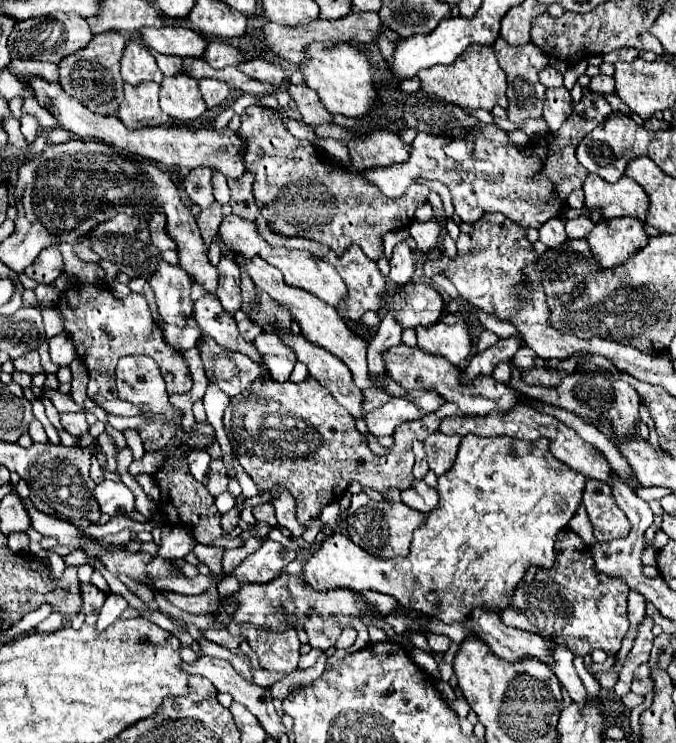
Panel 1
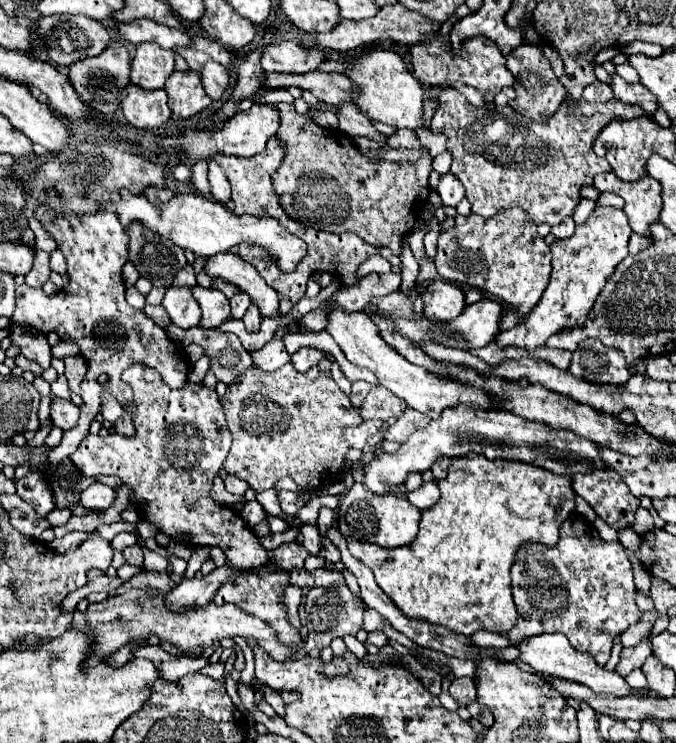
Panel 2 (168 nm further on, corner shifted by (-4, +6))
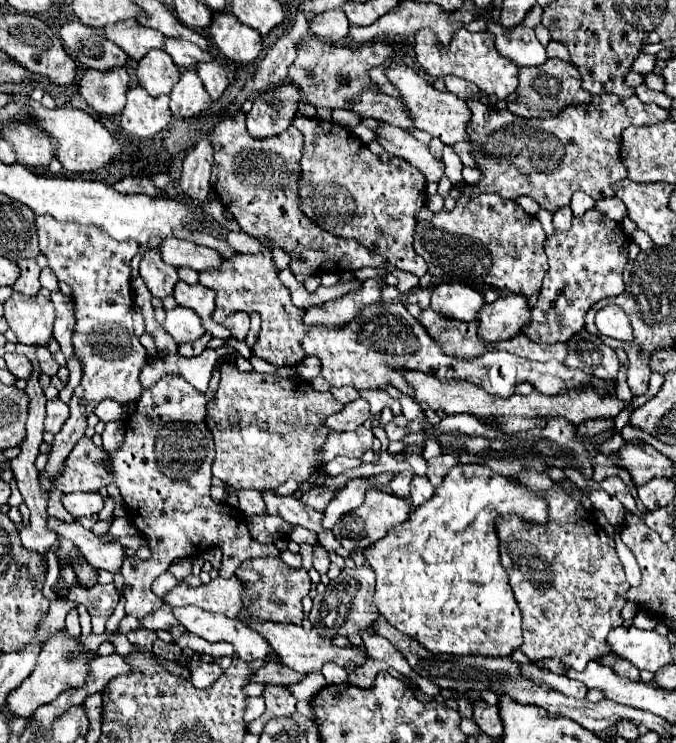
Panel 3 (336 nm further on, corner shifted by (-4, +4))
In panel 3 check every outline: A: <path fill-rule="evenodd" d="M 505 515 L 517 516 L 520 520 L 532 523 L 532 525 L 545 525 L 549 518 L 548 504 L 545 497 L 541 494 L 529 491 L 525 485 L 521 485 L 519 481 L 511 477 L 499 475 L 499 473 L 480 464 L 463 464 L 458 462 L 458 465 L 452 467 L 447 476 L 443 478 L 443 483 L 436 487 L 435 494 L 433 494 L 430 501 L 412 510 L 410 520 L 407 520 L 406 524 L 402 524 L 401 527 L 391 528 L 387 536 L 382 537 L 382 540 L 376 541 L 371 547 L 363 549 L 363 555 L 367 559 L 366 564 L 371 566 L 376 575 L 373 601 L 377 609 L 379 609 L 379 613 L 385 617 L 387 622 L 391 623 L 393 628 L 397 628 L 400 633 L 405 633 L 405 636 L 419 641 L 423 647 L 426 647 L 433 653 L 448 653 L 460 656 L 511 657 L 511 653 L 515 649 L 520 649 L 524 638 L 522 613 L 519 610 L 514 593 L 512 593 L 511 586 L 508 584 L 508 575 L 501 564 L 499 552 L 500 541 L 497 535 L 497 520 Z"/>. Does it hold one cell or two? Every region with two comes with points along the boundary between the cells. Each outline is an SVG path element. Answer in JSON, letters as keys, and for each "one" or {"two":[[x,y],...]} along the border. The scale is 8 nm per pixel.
{"A":"one"}

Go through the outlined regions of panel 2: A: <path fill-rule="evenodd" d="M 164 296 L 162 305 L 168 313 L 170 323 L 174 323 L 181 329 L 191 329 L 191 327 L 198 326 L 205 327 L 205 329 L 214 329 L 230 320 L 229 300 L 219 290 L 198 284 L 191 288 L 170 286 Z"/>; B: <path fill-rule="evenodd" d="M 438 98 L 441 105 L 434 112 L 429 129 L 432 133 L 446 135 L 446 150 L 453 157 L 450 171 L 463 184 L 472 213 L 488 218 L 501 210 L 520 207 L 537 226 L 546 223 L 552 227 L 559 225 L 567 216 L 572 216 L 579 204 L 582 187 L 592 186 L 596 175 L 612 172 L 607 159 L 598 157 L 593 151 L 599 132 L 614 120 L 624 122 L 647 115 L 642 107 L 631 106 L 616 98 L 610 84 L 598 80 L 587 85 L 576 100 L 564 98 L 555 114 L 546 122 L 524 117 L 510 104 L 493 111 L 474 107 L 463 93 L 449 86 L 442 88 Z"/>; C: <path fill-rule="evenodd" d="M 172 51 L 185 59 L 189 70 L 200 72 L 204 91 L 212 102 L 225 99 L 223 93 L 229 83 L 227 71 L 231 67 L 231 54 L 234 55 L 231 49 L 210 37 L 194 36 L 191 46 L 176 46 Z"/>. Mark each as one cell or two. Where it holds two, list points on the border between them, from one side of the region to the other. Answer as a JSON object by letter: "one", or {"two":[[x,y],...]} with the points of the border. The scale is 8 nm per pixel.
{"A":{"two":[[191,288],[190,293],[201,311],[200,325]]},"B":"one","C":{"two":[[228,67],[210,60],[201,68],[200,72]]}}

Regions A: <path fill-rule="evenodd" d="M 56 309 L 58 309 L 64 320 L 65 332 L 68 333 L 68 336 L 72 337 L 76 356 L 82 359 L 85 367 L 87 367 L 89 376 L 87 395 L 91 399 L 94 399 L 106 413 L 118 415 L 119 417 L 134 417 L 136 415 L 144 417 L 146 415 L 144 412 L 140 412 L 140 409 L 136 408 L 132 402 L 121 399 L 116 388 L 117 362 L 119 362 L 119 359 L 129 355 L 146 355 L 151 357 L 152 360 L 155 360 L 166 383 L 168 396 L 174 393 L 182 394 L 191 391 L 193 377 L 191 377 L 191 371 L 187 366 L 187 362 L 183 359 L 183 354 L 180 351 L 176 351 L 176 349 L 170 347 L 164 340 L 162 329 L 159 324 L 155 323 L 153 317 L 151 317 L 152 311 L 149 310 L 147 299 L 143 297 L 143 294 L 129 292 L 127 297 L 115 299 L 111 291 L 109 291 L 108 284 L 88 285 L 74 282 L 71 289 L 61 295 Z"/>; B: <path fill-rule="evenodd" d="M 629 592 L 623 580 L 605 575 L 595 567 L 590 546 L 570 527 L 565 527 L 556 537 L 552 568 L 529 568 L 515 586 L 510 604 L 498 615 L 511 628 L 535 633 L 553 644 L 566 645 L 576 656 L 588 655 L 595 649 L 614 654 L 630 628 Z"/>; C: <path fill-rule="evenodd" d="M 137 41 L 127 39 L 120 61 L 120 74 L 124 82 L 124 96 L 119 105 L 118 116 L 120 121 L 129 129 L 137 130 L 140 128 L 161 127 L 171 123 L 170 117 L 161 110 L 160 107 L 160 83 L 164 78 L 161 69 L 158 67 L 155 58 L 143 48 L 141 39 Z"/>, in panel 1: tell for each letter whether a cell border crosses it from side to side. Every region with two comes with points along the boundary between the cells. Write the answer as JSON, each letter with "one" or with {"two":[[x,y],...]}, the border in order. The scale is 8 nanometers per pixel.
{"A":"one","B":"one","C":{"two":[[124,84],[137,84],[143,80],[153,80],[159,84]]}}

